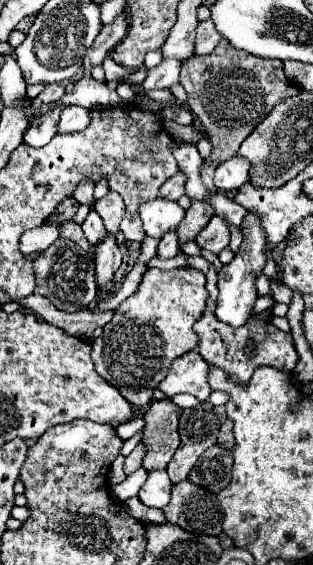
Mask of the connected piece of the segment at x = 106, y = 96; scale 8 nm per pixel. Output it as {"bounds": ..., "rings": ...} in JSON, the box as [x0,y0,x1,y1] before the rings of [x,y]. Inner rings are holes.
{"bounds":[53,77,115,109],"rings":[[[81,77],[73,89],[73,93],[65,93],[59,101],[53,105],[81,105],[85,109],[101,109],[101,103],[115,101],[115,91],[107,87],[105,81],[95,81],[93,77]]]}

